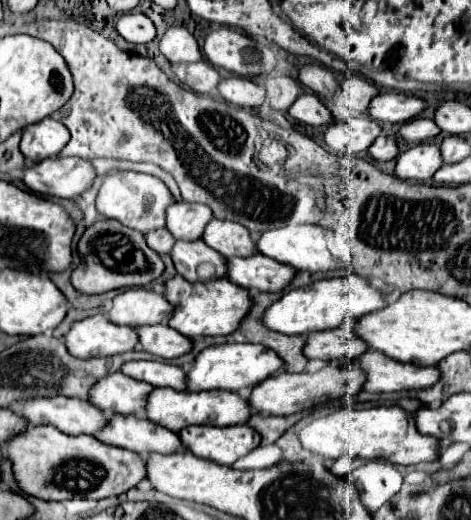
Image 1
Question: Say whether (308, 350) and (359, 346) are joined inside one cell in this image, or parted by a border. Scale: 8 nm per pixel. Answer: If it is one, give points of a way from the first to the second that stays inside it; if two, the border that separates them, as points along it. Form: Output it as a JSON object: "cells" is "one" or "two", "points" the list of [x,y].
{"cells":"one","points":[[326,350]]}

